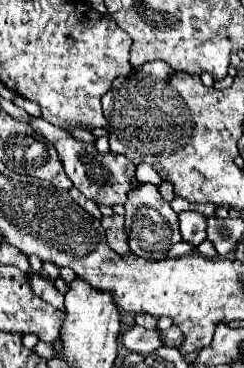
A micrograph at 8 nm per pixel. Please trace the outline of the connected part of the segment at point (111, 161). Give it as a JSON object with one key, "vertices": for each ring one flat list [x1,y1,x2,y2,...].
{"vertices":[[30,116,30,126,34,132,38,132,40,136,46,136,46,140,50,140,58,148,66,176,72,180,74,188,78,188,84,196,88,196,96,204,106,204,106,206,124,204,128,192,138,186,138,180,134,176,136,166,126,156,114,156,112,152,98,156,98,152,92,144,84,144,84,142,76,140,74,136,70,136,70,132,46,122,44,118]]}

